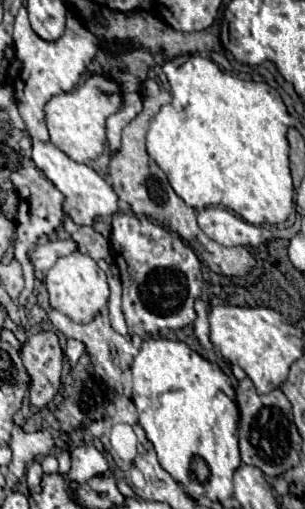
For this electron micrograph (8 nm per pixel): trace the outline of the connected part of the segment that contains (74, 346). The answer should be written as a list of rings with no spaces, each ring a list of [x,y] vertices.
[[[67,340],[67,346],[65,346],[65,356],[69,358],[71,366],[77,364],[79,356],[85,352],[85,344],[79,342],[79,340]]]

